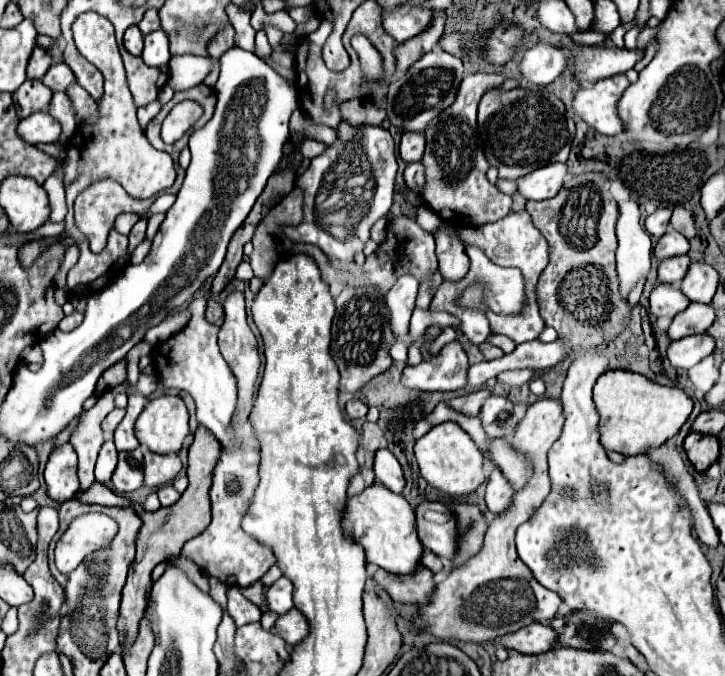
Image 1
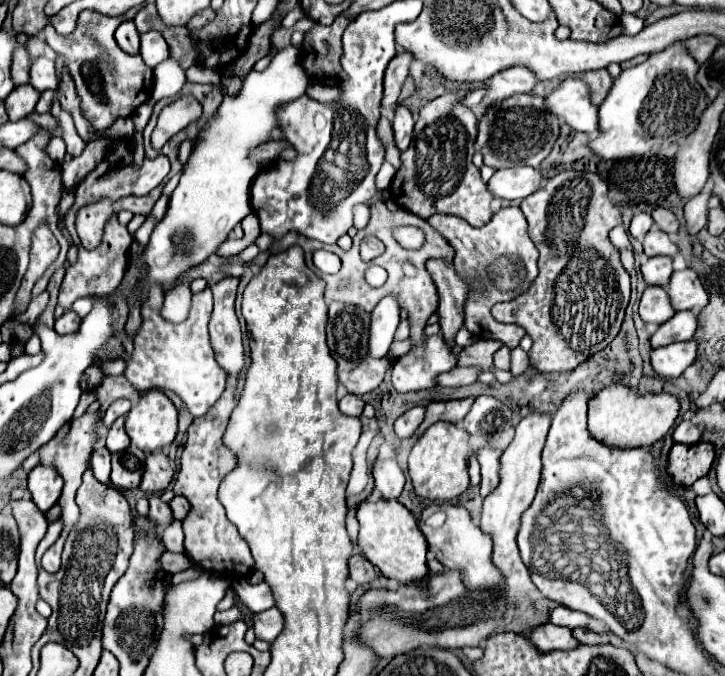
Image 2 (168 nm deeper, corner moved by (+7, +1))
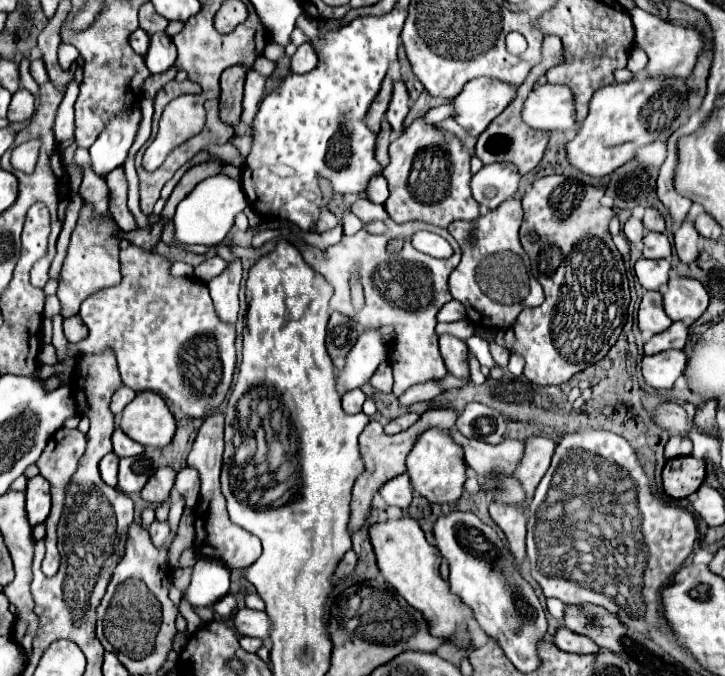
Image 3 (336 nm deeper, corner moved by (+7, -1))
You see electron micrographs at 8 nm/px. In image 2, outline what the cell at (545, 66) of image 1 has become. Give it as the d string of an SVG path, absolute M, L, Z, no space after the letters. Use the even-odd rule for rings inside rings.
M512 66L512 68L506 68L502 72L498 72L496 76L492 76L488 80L488 94L484 96L482 104L478 106L476 114L480 116L492 102L498 102L502 98L508 98L516 92L532 92L532 88L538 84L538 78L536 74L528 68L528 66Z

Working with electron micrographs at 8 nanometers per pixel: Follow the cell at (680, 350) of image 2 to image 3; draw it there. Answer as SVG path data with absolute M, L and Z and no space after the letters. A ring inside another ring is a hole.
M666 350L642 358L642 376L648 386L656 390L670 390L686 368L684 350Z

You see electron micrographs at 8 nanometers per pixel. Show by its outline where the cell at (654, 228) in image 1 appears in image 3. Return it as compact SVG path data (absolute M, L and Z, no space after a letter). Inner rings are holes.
M630 218L630 220L624 224L622 230L624 230L626 238L628 238L632 244L640 244L642 238L644 238L644 224L642 224L642 220L638 220L638 218Z

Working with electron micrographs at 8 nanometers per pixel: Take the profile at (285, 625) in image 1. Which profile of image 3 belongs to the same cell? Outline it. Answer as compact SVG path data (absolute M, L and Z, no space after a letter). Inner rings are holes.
M240 608L232 616L232 628L240 636L254 636L260 640L266 640L270 634L270 620L266 612L250 610L250 608Z

